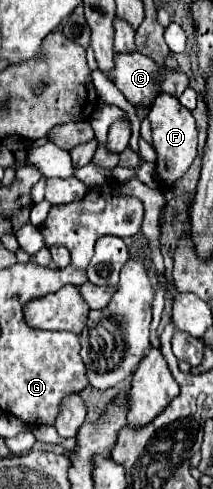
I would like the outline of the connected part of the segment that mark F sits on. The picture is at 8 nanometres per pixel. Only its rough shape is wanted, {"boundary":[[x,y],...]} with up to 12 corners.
{"boundary":[[161,93],[147,115],[157,179],[173,187],[197,155],[195,117]]}

